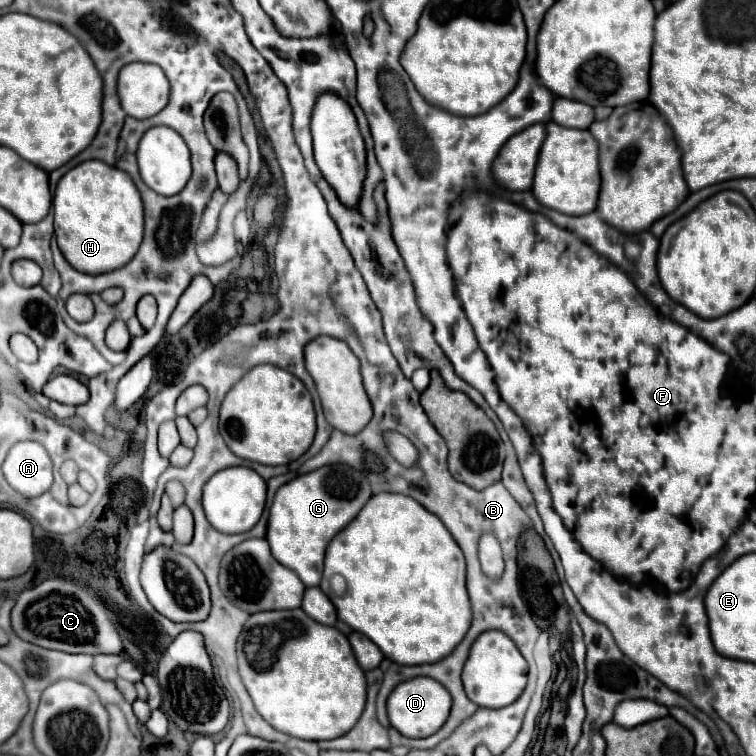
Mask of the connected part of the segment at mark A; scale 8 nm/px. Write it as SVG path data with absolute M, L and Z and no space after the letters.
M21 441L11 447L3 473L9 485L25 497L43 495L53 483L53 463L43 445Z

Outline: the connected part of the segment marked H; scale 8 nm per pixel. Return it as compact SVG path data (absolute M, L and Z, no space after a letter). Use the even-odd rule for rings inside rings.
M97 159L85 161L61 177L53 197L53 209L57 245L65 259L71 263L71 267L75 267L81 273L99 275L125 267L135 257L143 241L143 201L139 197L135 183L121 169L111 167L107 163L99 163Z

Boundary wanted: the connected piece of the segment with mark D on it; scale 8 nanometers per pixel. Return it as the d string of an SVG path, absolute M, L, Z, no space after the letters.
M415 677L405 683L399 683L387 699L387 715L391 725L405 737L429 737L437 733L451 711L451 695L449 691L431 677Z

